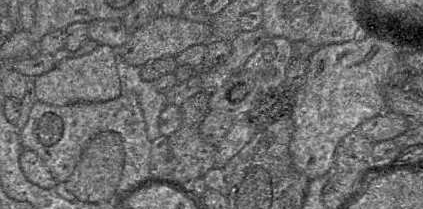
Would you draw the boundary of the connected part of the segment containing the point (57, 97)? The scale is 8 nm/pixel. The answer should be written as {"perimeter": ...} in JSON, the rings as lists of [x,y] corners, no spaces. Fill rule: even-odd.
{"perimeter":[[[98,45],[91,53],[59,62],[52,70],[35,78],[35,94],[38,101],[54,106],[106,102],[119,97],[121,83],[117,71],[117,50]]]}

